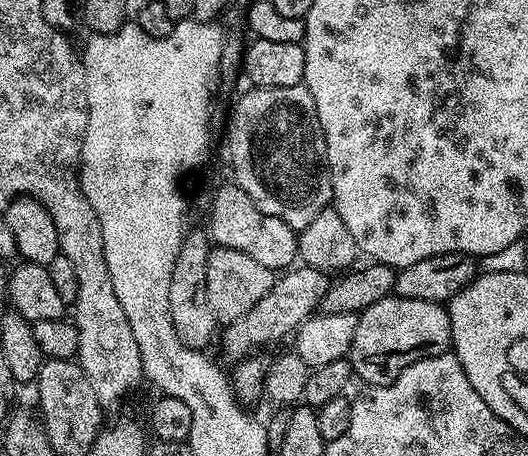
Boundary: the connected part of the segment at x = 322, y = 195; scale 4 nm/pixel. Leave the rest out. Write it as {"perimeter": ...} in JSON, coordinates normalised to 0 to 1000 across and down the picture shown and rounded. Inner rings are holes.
{"perimeter":[[[574,182],[557,191],[519,191],[517,195],[477,191],[468,200],[472,204],[462,204],[449,217],[447,232],[439,239],[439,259],[432,265],[432,353],[439,360],[441,384],[447,386],[441,388],[445,404],[453,406],[458,419],[466,419],[473,439],[504,471],[519,471],[534,480],[534,489],[542,489],[551,502],[563,507],[587,498],[587,489],[595,489],[595,471],[602,471],[602,463],[623,456],[629,436],[629,395],[617,349],[617,314],[610,296],[610,279],[602,270],[602,243],[595,235],[595,215],[587,211],[587,200]]]}

